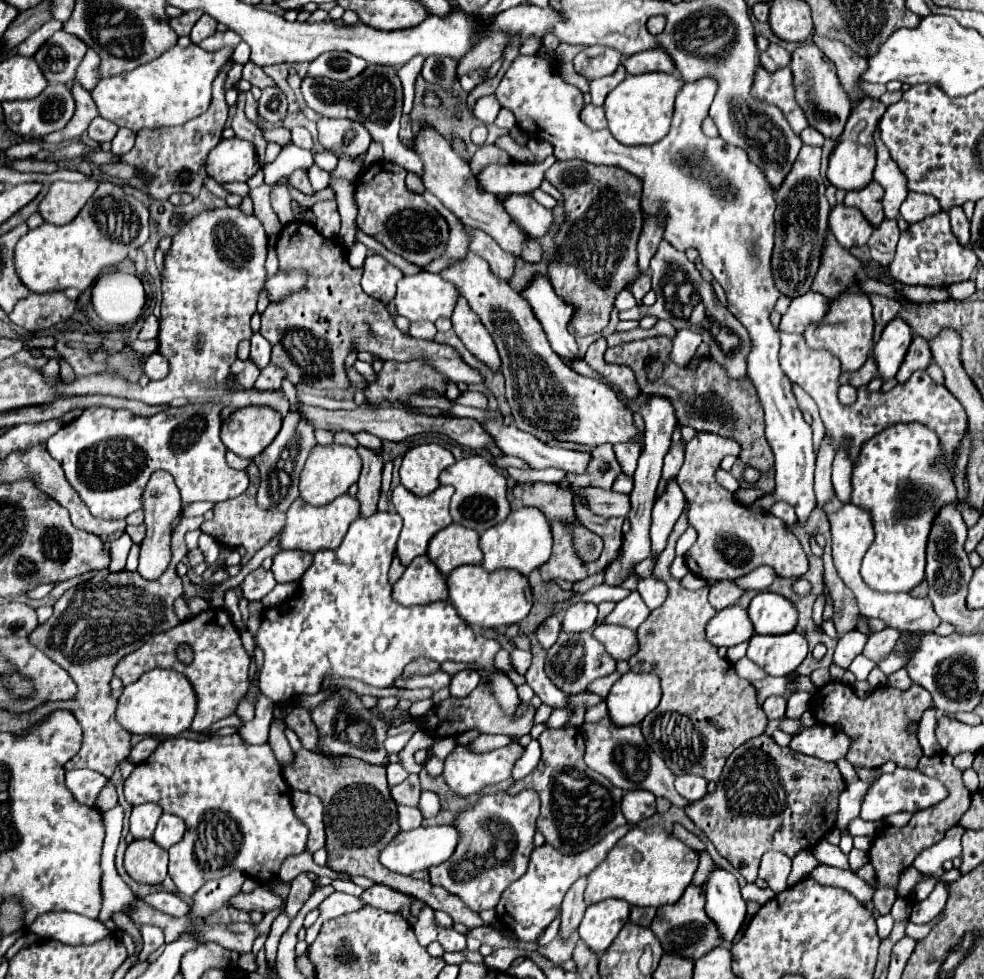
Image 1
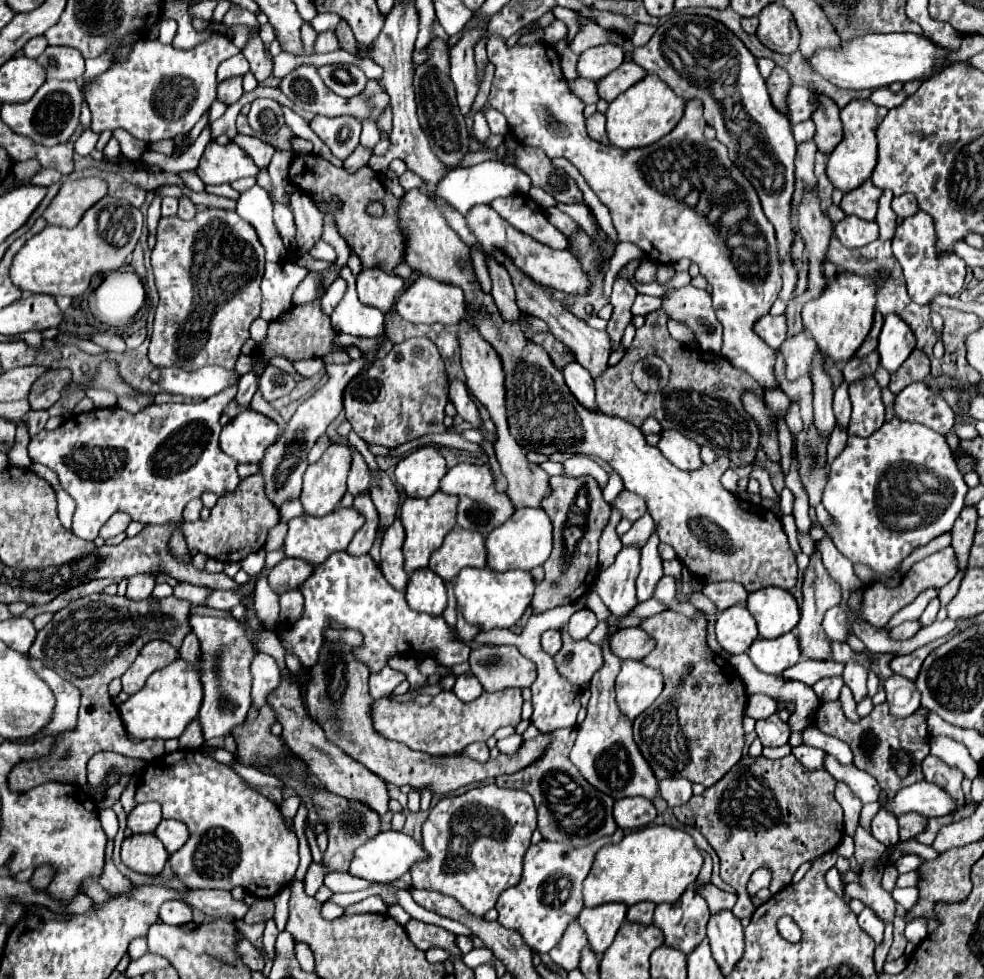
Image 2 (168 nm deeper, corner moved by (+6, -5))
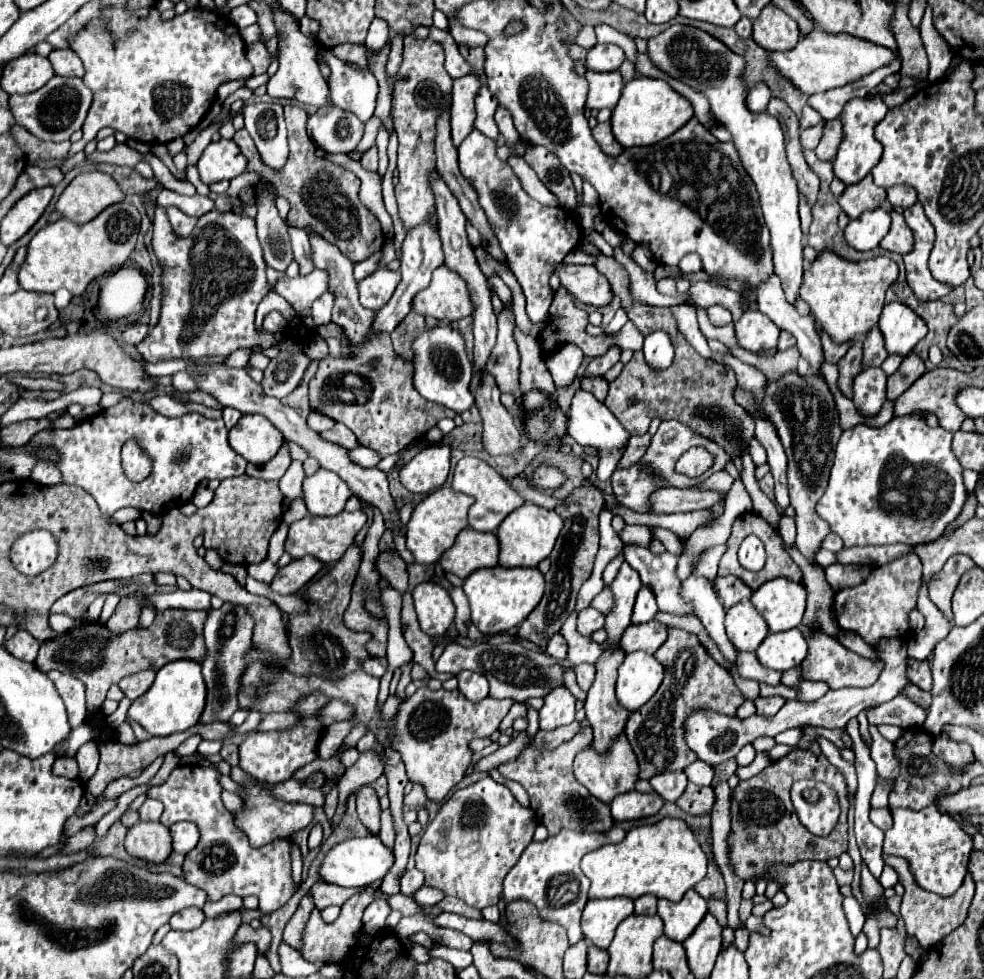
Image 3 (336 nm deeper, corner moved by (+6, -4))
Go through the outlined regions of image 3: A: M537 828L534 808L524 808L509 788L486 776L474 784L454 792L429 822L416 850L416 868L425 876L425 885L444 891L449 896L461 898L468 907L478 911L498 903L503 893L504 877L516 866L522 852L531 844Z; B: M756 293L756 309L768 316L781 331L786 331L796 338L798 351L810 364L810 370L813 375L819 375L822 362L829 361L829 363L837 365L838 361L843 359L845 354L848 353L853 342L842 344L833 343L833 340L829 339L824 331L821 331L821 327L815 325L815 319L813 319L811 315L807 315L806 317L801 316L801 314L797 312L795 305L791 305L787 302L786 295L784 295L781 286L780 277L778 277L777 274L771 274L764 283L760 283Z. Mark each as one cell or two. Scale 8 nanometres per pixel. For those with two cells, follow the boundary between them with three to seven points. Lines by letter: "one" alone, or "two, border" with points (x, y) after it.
A: one
B: two, border (817, 326), (816, 330), (825, 360)

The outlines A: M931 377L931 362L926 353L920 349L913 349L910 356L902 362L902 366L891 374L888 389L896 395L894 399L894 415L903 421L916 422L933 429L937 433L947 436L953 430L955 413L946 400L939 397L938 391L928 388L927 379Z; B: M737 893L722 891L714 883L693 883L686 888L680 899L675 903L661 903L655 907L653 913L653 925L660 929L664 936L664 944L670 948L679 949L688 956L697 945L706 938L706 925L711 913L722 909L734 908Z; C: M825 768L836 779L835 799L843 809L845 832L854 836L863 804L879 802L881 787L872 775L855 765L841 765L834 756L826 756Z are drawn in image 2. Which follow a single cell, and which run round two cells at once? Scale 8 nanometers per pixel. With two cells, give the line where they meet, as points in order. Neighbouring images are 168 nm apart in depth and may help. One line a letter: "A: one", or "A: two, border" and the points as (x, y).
A: two, border (925, 381), (911, 382), (897, 396)
B: two, border (691, 885), (706, 901), (707, 907), (711, 912)
C: two, border (837, 782), (841, 780), (863, 803)

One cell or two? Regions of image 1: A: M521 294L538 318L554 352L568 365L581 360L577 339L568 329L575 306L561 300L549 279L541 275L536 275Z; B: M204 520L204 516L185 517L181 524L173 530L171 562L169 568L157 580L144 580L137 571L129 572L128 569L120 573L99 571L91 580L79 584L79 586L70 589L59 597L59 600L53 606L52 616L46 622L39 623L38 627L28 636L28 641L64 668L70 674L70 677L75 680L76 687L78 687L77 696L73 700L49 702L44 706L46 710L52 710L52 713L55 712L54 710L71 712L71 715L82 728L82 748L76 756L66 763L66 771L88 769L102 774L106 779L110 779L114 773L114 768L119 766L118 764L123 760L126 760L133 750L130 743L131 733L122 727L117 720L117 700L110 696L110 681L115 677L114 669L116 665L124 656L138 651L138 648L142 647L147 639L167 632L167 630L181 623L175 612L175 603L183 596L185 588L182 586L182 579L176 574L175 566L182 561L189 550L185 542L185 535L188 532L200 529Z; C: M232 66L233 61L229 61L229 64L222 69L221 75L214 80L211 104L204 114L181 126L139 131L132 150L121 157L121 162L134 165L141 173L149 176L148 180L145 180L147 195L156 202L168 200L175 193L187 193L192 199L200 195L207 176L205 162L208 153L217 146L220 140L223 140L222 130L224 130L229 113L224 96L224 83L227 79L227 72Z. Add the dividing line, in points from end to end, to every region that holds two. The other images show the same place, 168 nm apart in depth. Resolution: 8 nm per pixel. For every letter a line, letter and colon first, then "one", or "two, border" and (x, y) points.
A: one
B: one
C: one

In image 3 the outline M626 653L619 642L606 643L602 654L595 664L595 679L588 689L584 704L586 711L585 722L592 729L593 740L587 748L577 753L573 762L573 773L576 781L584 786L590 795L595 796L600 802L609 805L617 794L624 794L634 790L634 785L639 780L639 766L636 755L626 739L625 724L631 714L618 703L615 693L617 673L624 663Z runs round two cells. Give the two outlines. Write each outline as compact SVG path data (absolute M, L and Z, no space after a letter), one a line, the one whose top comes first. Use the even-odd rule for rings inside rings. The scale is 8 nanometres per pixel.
M619 642L606 643L599 660L595 664L595 679L588 689L584 710L586 711L585 722L589 723L589 727L592 729L593 740L591 744L595 748L596 753L609 752L612 743L623 734L625 724L627 724L631 714L618 703L615 693L617 673L622 663L624 663L625 656L626 653L622 650Z
M625 733L612 743L609 752L596 753L592 744L581 749L573 762L573 773L576 781L584 786L590 792L590 795L595 796L596 799L606 805L609 805L617 794L634 790L635 782L639 780L639 766L636 755L628 743L628 739L626 739Z

